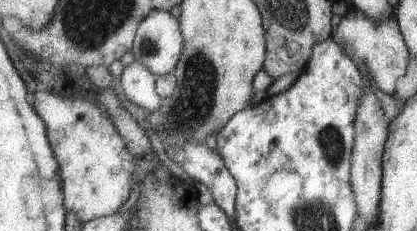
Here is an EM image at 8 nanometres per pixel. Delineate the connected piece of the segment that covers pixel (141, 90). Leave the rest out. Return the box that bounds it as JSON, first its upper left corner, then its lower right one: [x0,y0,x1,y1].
[120,60,163,113]

